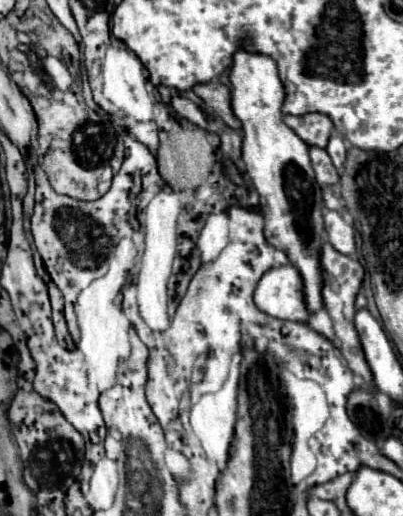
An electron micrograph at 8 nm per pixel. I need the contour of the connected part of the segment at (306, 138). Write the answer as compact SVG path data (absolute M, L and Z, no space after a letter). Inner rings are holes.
M310 113L310 115L284 115L284 123L310 147L320 147L324 149L328 145L330 133L332 133L332 123L326 119L326 115Z

